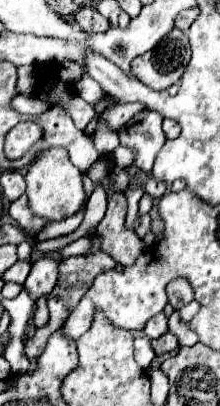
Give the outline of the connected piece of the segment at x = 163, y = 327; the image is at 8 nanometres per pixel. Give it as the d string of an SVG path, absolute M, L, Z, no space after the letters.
M164 312L156 314L154 318L150 318L148 324L146 324L146 328L144 328L144 334L148 338L160 338L166 332L168 332L168 316Z

